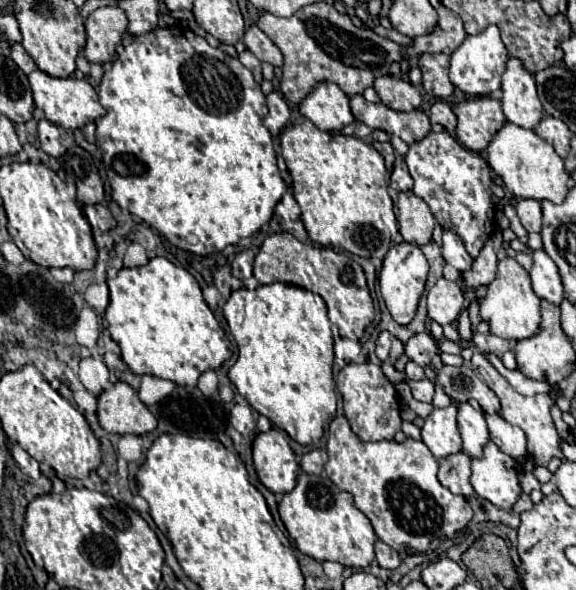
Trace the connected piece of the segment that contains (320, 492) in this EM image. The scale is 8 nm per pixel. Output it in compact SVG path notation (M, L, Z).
M302 472L296 488L284 496L278 506L280 518L302 554L318 562L338 562L350 568L366 568L374 560L374 528L370 520L354 506L352 494L340 490L330 478Z

